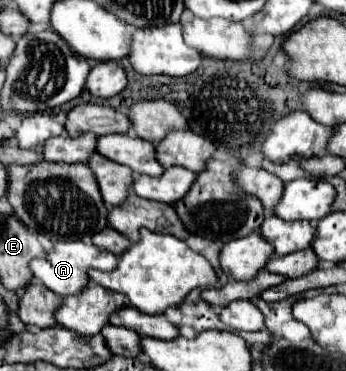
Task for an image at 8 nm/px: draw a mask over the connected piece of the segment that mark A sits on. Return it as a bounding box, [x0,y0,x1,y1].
[29,241,117,295]

